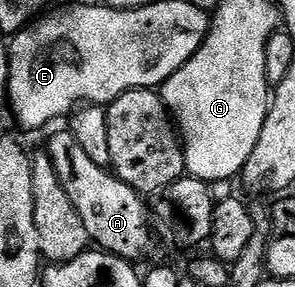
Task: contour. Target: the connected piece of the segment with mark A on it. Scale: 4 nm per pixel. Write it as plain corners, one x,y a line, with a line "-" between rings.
62,130
51,138
48,155
56,166
56,174
60,174
60,186
64,186
68,198
72,198
72,206
76,206
76,214
80,214
91,241
103,252
137,261
137,256
150,244
152,216
148,204
142,201
145,199
113,171
96,166
96,162
80,150
80,142
76,142
69,130

